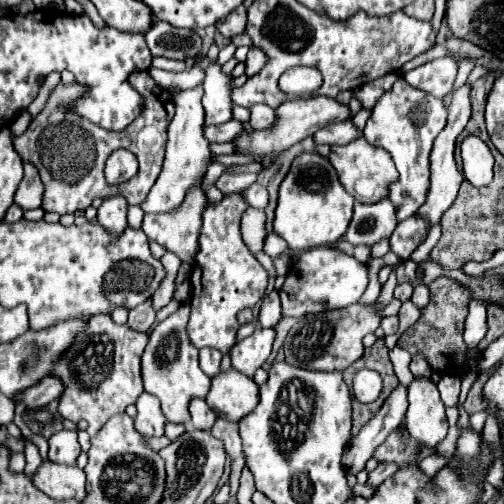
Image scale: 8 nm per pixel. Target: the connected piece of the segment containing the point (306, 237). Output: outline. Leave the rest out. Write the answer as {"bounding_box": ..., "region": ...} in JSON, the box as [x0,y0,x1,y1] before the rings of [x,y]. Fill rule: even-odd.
{"bounding_box":[272,152,354,252],"region":[[[302,152],[294,158],[290,172],[280,184],[272,226],[274,232],[288,242],[288,248],[292,252],[310,250],[316,246],[332,246],[348,230],[348,224],[352,220],[352,206],[354,196],[350,196],[346,188],[340,184],[338,174],[332,168],[330,160],[320,156],[318,152]],[[310,188],[326,188],[326,190],[310,192]]]}

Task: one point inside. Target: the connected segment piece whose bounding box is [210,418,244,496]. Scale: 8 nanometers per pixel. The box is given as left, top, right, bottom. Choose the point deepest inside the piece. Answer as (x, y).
(227, 432)

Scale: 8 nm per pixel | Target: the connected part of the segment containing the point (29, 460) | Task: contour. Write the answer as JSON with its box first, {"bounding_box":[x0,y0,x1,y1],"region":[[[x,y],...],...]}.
{"bounding_box":[24,442,40,478],"region":[[[26,442],[26,448],[24,448],[24,454],[26,454],[26,468],[24,468],[24,474],[28,478],[32,478],[32,472],[36,470],[36,466],[40,466],[40,452],[38,452],[38,446],[34,442]]]}

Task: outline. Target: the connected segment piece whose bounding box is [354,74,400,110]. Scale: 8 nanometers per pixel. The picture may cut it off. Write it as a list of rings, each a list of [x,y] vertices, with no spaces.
[[[388,74],[388,76],[382,76],[380,80],[372,80],[372,82],[364,84],[362,88],[354,90],[354,96],[360,100],[360,104],[362,104],[364,110],[372,110],[374,104],[376,104],[376,100],[378,100],[398,78],[400,78],[398,74]]]

